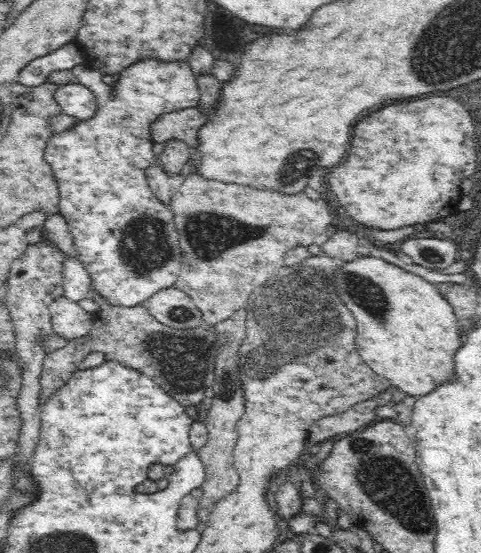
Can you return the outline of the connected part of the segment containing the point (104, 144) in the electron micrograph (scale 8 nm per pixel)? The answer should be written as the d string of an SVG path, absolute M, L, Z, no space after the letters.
M143 59L135 61L131 66L128 66L116 75L115 84L111 87L106 83L103 83L101 78L101 72L93 68L75 67L71 70L79 82L89 90L93 91L97 101L97 112L95 116L91 118L79 121L73 128L67 131L60 132L57 136L52 136L47 143L45 149L45 160L51 165L52 171L55 175L55 180L58 184L58 191L60 192L60 199L58 207L60 214L67 221L69 225L69 232L74 240L75 250L77 251L78 258L84 264L86 271L90 274L92 280L92 292L97 294L107 303L114 305L123 305L123 307L134 307L135 305L144 304L144 302L155 292L161 289L171 288L176 286L176 282L179 280L179 272L182 267L182 250L179 246L180 232L176 230L176 224L174 219L174 212L168 210L168 206L165 202L161 202L157 195L151 190L151 187L146 181L146 175L144 170L149 166L156 164L155 154L152 149L153 141L150 133L151 125L161 115L172 113L175 111L185 110L188 108L195 108L200 104L200 92L198 87L197 75L194 73L192 63L183 60L173 60L173 62L163 62L157 59Z

